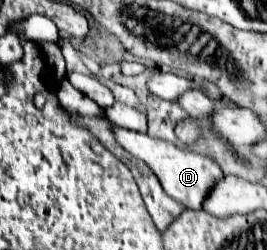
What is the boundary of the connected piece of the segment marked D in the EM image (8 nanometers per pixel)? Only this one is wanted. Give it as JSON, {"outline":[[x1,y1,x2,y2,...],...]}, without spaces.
{"outline":[[118,125,112,127,112,131,114,131,114,137,116,137,116,141,122,149,126,149,130,155,146,161,148,165,152,165,152,171,158,175,158,179,162,183,162,189,174,201,182,203,186,209,200,209,202,201,208,195,208,189,212,189,216,185,216,181,220,179,220,175,222,175,220,167,204,155,180,149,180,147,176,147,172,143,166,143,166,141,150,139,146,133,136,133,136,131,118,127]]}

